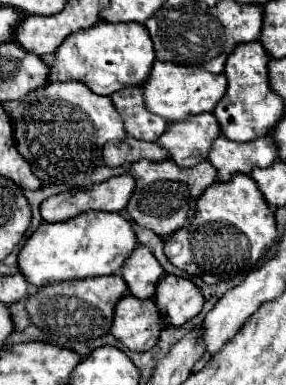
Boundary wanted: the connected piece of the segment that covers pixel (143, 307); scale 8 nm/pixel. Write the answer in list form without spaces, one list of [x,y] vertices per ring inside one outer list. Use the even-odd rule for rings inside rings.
[[[131,294],[115,304],[111,334],[133,352],[147,352],[157,344],[161,332],[159,310],[153,300],[139,300]]]

